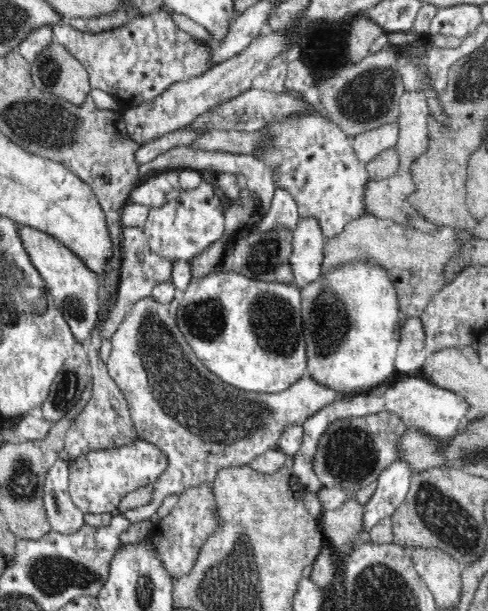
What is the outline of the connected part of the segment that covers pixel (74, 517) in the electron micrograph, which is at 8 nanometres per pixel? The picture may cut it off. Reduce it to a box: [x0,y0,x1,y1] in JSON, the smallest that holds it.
[43,456,85,535]

